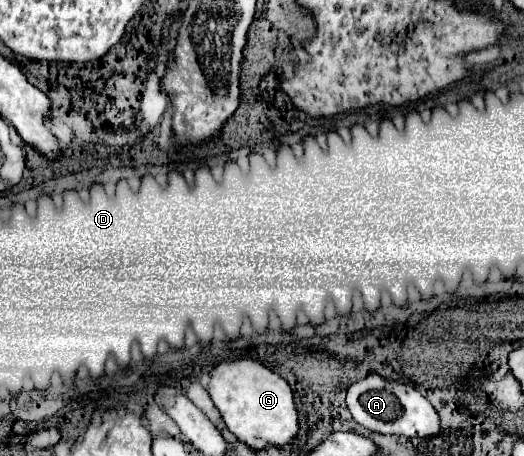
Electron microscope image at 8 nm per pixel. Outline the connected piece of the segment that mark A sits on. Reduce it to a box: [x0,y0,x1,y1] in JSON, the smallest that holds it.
[346,374,440,438]

